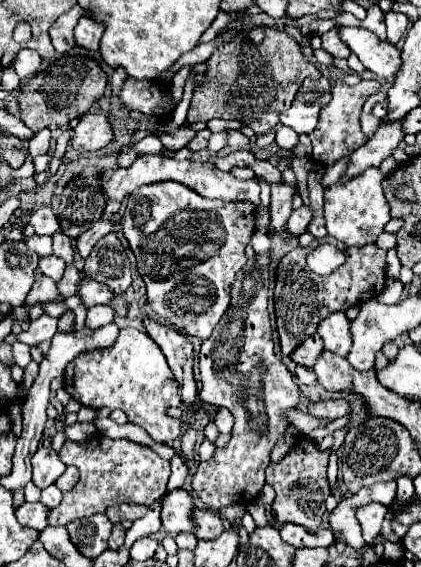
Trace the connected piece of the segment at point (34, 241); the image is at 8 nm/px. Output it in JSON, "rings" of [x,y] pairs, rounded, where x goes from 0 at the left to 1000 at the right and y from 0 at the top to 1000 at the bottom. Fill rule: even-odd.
{"rings":[[[69,416],[59,420],[59,430],[83,441],[93,451],[121,448],[121,420],[116,416]]]}

